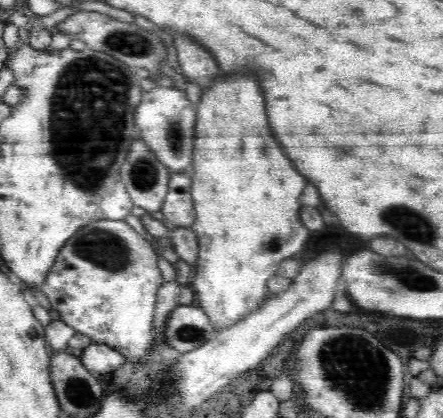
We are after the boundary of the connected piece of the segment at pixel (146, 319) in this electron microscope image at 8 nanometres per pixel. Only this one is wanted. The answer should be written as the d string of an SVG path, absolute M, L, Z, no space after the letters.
M100 219L89 222L83 227L77 228L73 235L63 243L63 247L54 255L53 263L50 263L49 269L45 272L42 282L40 283L41 291L47 296L51 303L51 307L60 313L60 318L65 320L77 333L90 337L95 343L104 343L119 350L126 360L132 360L146 352L148 341L150 340L150 323L153 321L153 312L156 304L156 295L160 287L164 284L159 268L157 268L159 254L155 247L143 237L129 224L121 220Z

